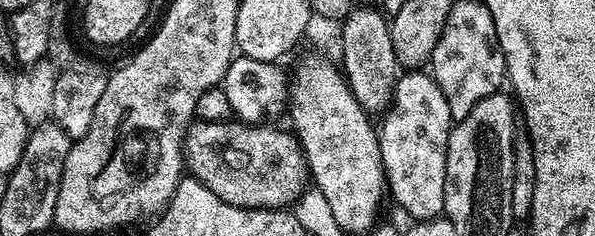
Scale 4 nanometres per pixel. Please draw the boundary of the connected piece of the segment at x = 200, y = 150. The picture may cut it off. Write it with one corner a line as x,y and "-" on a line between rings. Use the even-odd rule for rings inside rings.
239,120
217,122
194,121
184,132
184,167
194,180
212,190
227,205
247,209
285,210
295,205
308,190
311,175
303,146
294,133
269,127
269,124
250,125

